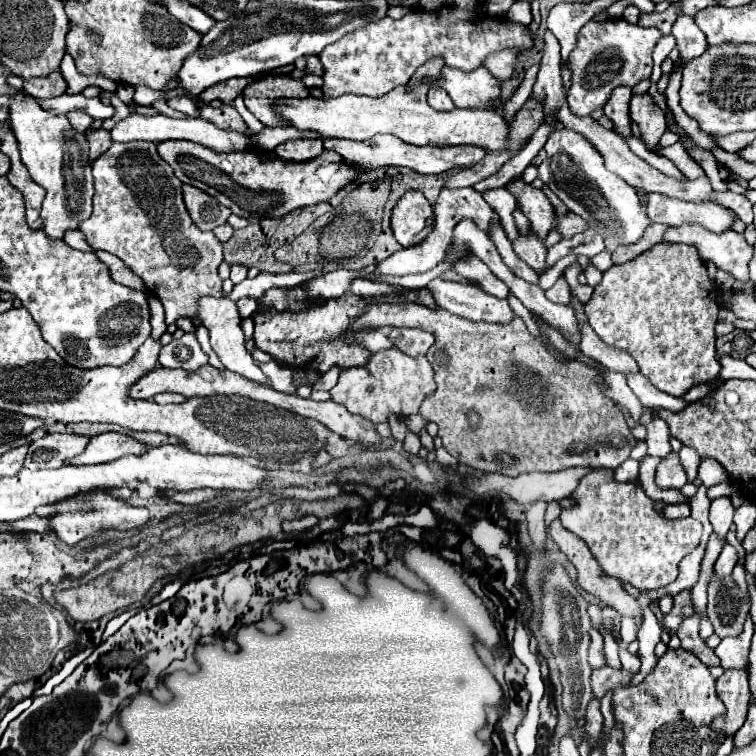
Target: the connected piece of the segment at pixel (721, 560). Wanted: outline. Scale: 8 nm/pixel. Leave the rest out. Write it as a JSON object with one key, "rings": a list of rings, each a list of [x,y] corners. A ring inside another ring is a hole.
{"rings":[[[726,543],[724,549],[722,549],[722,553],[720,553],[720,557],[718,557],[718,561],[716,561],[716,565],[714,565],[714,575],[716,575],[718,579],[728,577],[728,575],[732,573],[732,569],[734,569],[736,563],[738,563],[736,551],[734,551],[734,547],[730,547],[730,545]]]}

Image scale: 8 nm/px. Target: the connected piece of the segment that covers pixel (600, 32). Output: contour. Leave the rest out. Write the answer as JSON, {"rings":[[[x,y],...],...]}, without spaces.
{"rings":[[[624,19],[588,21],[580,29],[578,45],[572,51],[572,89],[570,111],[578,117],[586,117],[596,109],[602,109],[616,87],[636,87],[642,79],[652,75],[652,51],[662,31],[656,27],[644,29]]]}

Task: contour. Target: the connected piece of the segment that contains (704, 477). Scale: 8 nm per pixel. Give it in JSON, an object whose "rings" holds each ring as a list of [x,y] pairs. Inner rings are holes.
{"rings":[[[704,457],[698,467],[698,479],[702,481],[704,487],[712,487],[718,483],[724,483],[728,479],[728,473],[724,473],[724,467],[718,461]]]}

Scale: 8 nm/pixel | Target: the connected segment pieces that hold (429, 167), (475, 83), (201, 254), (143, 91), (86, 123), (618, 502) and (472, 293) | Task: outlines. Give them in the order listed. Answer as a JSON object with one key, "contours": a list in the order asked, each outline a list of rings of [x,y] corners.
{"contours":[[[[376,135],[372,139],[366,141],[344,141],[344,139],[324,139],[324,147],[334,149],[340,153],[340,157],[344,157],[344,161],[348,163],[356,163],[358,167],[364,169],[378,169],[384,165],[402,165],[402,167],[410,167],[418,173],[424,175],[438,175],[450,169],[464,169],[464,167],[472,167],[476,165],[482,157],[484,157],[484,147],[478,145],[452,145],[452,147],[416,147],[416,145],[408,145],[402,139],[394,137],[394,135]]],[[[444,67],[442,77],[444,77],[444,89],[452,97],[456,107],[486,109],[490,107],[492,101],[500,99],[502,81],[498,81],[486,67],[468,73]]],[[[112,143],[112,147],[92,161],[94,173],[94,211],[90,219],[80,223],[80,231],[94,249],[108,251],[120,257],[132,273],[136,273],[146,287],[160,297],[166,309],[166,325],[172,325],[178,317],[196,317],[196,301],[204,295],[222,297],[222,279],[218,277],[218,265],[222,263],[222,243],[212,231],[200,231],[192,223],[186,205],[182,201],[182,183],[166,161],[158,155],[156,143]]],[[[180,85],[176,89],[172,89],[172,91],[166,91],[166,93],[164,91],[152,91],[148,87],[138,87],[136,93],[134,93],[134,101],[140,103],[140,105],[154,105],[156,99],[168,101],[172,97],[182,97],[182,87]]],[[[68,113],[68,119],[70,119],[72,127],[76,131],[82,131],[82,133],[88,131],[92,127],[92,123],[94,123],[94,119],[88,117],[88,115],[84,115],[84,113]]],[[[592,469],[586,477],[582,477],[576,493],[572,495],[576,501],[574,507],[564,509],[560,513],[562,525],[576,533],[586,545],[590,545],[592,555],[598,559],[600,567],[622,581],[632,583],[636,589],[658,589],[666,587],[672,583],[678,575],[678,563],[700,545],[700,535],[702,535],[702,523],[692,519],[692,517],[682,517],[682,519],[666,519],[664,511],[658,511],[654,505],[656,501],[646,495],[642,485],[638,481],[626,481],[620,483],[614,479],[612,469]]],[[[434,279],[426,289],[436,299],[436,305],[460,317],[474,321],[510,321],[514,317],[506,299],[498,299],[466,283]]]]}

